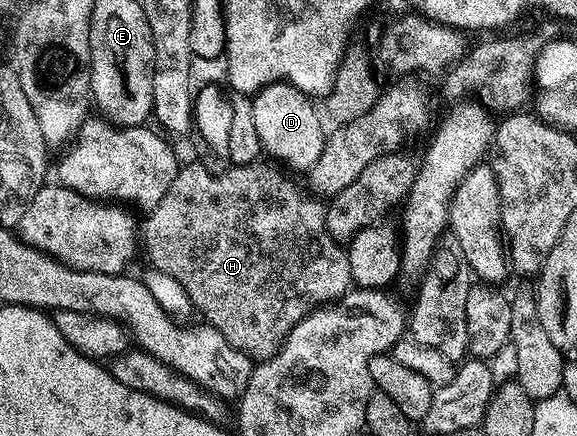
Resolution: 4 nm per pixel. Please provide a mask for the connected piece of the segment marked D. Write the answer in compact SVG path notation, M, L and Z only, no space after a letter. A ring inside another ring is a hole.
M278 81L274 84L263 85L251 99L253 106L253 121L256 127L257 137L260 138L263 151L271 159L282 163L285 167L292 167L302 172L309 171L320 156L325 144L325 131L322 132L322 126L315 108L312 106L313 101L301 89L286 81Z

